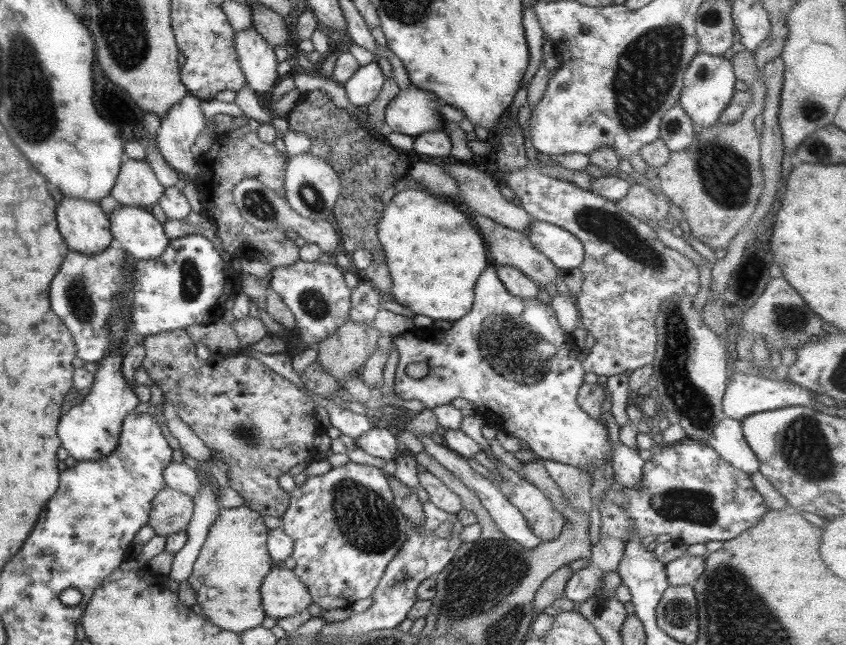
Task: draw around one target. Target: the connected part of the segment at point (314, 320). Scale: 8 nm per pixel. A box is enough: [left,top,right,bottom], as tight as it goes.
[268,259,351,347]

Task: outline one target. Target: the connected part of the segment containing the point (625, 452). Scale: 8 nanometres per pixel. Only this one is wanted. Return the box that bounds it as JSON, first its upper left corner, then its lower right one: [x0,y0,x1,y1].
[610,441,644,487]

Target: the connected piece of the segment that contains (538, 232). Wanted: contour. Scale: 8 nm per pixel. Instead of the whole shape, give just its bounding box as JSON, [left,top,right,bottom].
[523,220,583,273]

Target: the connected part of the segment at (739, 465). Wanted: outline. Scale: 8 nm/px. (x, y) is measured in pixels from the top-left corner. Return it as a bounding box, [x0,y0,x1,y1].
[709,416,759,474]

